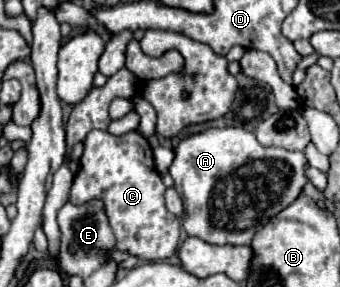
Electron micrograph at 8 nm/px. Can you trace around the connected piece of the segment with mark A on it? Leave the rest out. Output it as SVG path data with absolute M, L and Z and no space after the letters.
M208 128L180 140L174 148L174 160L168 168L174 190L182 196L184 216L182 226L188 236L196 236L216 246L244 246L250 244L256 230L260 230L272 216L296 200L308 178L304 176L306 158L302 152L288 152L284 148L264 148L256 136L244 128Z

